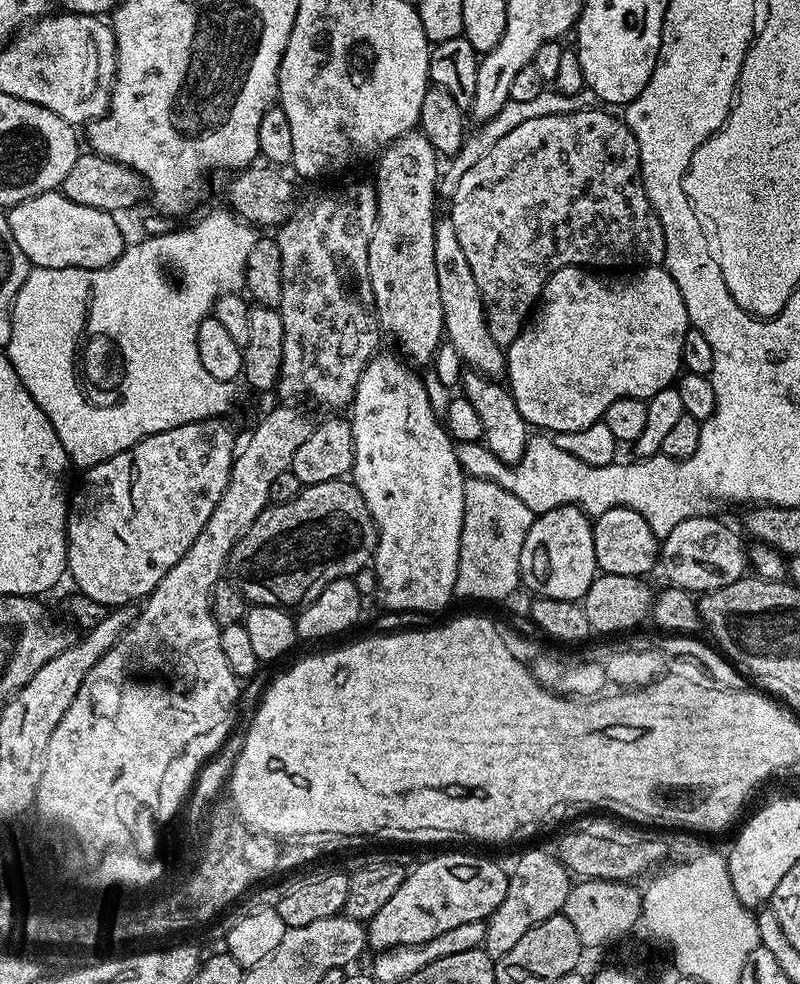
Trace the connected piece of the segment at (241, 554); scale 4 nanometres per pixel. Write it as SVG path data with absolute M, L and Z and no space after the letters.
M341 478L301 487L294 499L281 504L269 503L232 548L228 556L228 568L233 572L231 575L245 601L296 610L305 602L318 598L318 594L322 594L330 582L338 578L352 578L363 567L371 565L375 555L374 518L355 484Z

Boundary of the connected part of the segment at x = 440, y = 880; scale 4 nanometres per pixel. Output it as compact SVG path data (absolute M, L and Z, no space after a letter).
M444 852L441 856L432 856L429 860L422 861L413 872L411 869L405 875L402 886L398 886L398 890L394 890L393 896L390 897L390 902L386 902L386 906L382 906L382 910L378 910L378 914L374 914L374 918L367 921L368 948L373 953L378 953L386 951L387 948L405 948L406 946L414 946L415 944L425 944L426 942L430 942L430 938L438 938L438 934L446 934L446 930L454 930L454 926L463 926L466 922L478 922L479 920L487 921L492 912L498 910L498 906L502 906L505 883L505 869L500 869L494 861L487 860L484 856L475 856L472 852Z

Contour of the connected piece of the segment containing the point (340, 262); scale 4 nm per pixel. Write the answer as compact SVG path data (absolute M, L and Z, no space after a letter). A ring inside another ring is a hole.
M371 183L332 188L301 204L299 201L292 215L275 229L278 254L282 254L282 298L278 305L282 318L282 366L275 386L281 401L296 402L299 396L309 396L314 403L332 408L328 410L347 409L351 405L358 378L362 378L362 370L366 370L370 358L376 355L376 343L381 336L376 318L376 299L368 273L370 238L375 229L376 189ZM324 274L328 274L328 288L320 290L318 286L322 282L326 286Z

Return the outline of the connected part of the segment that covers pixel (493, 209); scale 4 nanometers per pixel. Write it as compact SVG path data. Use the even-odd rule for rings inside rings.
M580 108L577 112L552 112L549 116L532 116L529 120L514 125L505 136L498 137L493 142L492 149L485 156L478 157L461 174L460 181L452 192L450 218L454 222L454 234L458 234L458 242L470 262L470 270L474 270L474 278L478 282L484 313L490 326L490 335L494 342L505 346L512 344L514 338L518 338L518 334L524 329L530 313L537 307L540 291L543 290L550 274L571 264L587 266L593 270L635 270L660 266L664 262L666 238L662 222L658 222L658 214L654 214L654 206L650 198L646 198L646 190L640 177L638 142L619 115L611 116L610 113L599 112L596 108Z

